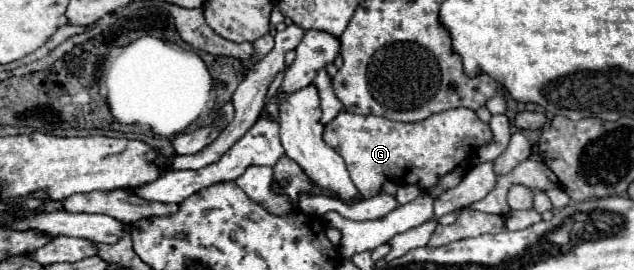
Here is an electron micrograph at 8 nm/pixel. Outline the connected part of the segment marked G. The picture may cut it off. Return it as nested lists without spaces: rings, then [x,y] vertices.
[[[465,107],[447,109],[417,123],[399,123],[377,115],[341,111],[325,125],[323,141],[343,157],[361,197],[371,199],[381,191],[385,181],[393,181],[395,185],[419,185],[425,191],[435,187],[443,175],[471,159],[477,149],[489,145],[493,133],[473,109]]]

